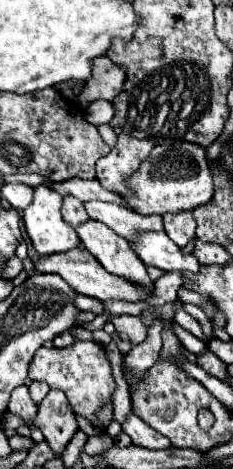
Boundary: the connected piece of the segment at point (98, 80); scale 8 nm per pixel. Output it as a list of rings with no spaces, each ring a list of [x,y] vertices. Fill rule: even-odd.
[[[96,57],[92,61],[92,77],[78,96],[80,105],[86,109],[92,101],[112,101],[124,85],[124,71],[116,67],[108,57]]]

